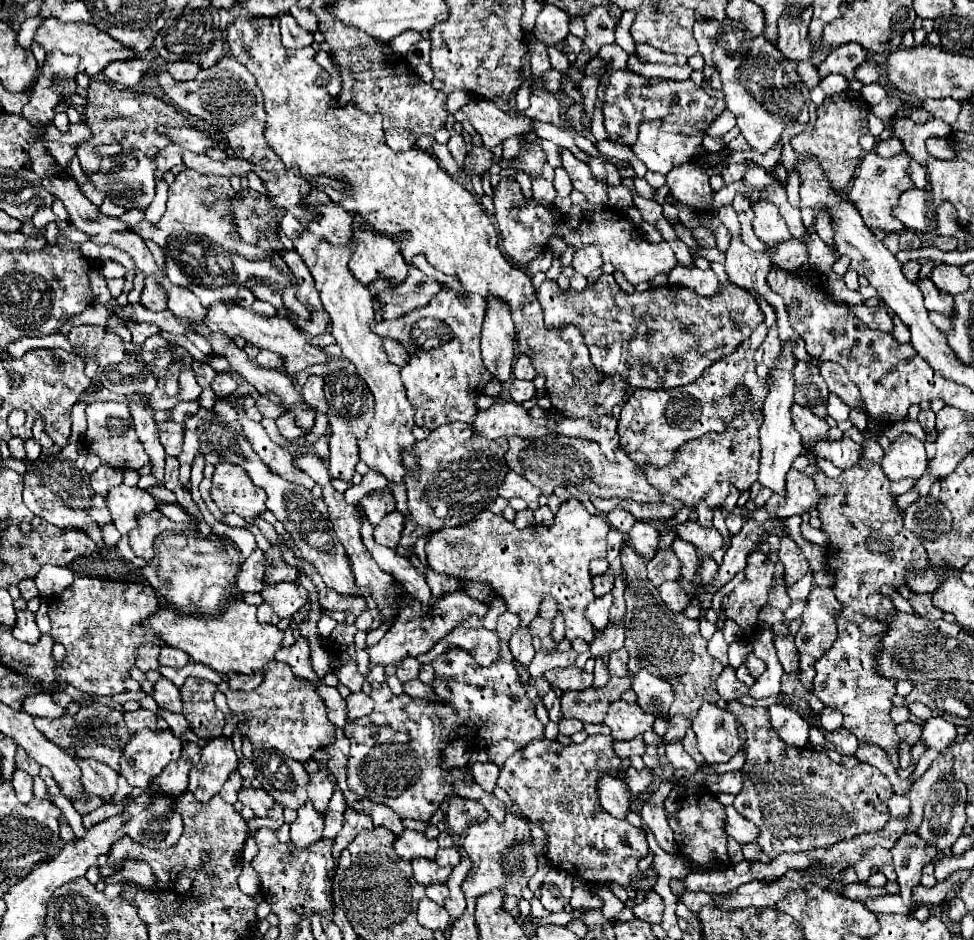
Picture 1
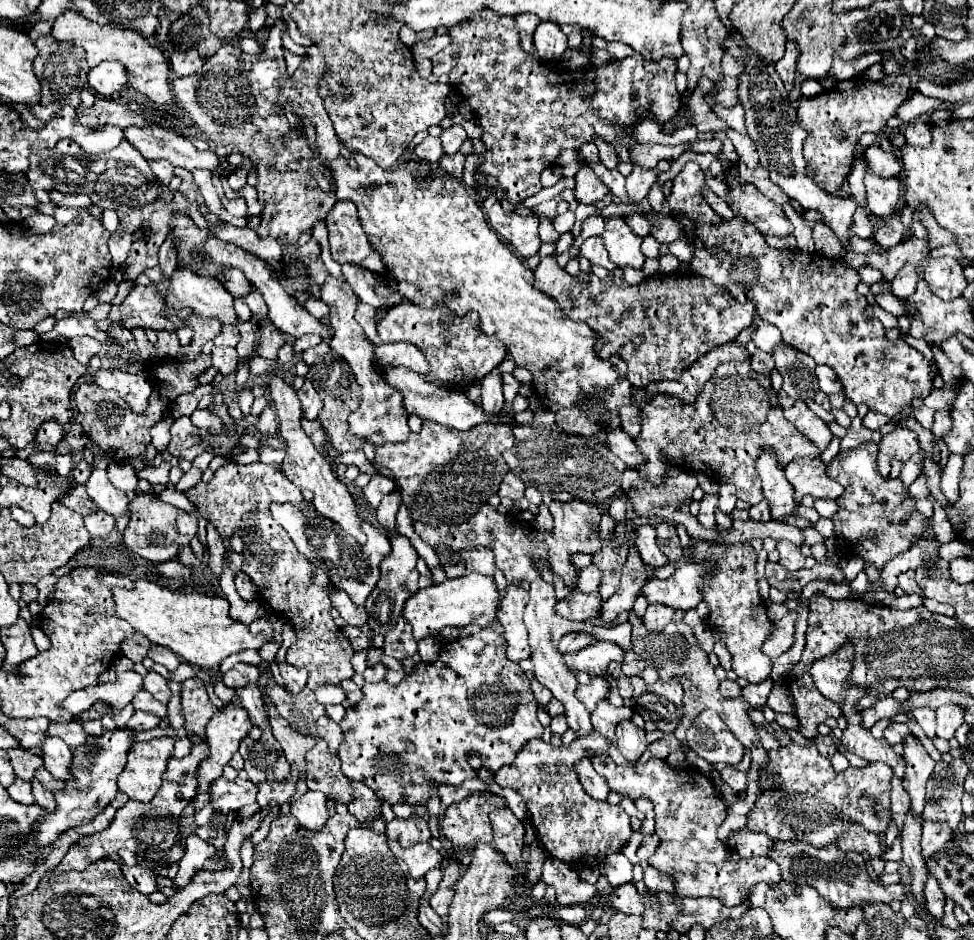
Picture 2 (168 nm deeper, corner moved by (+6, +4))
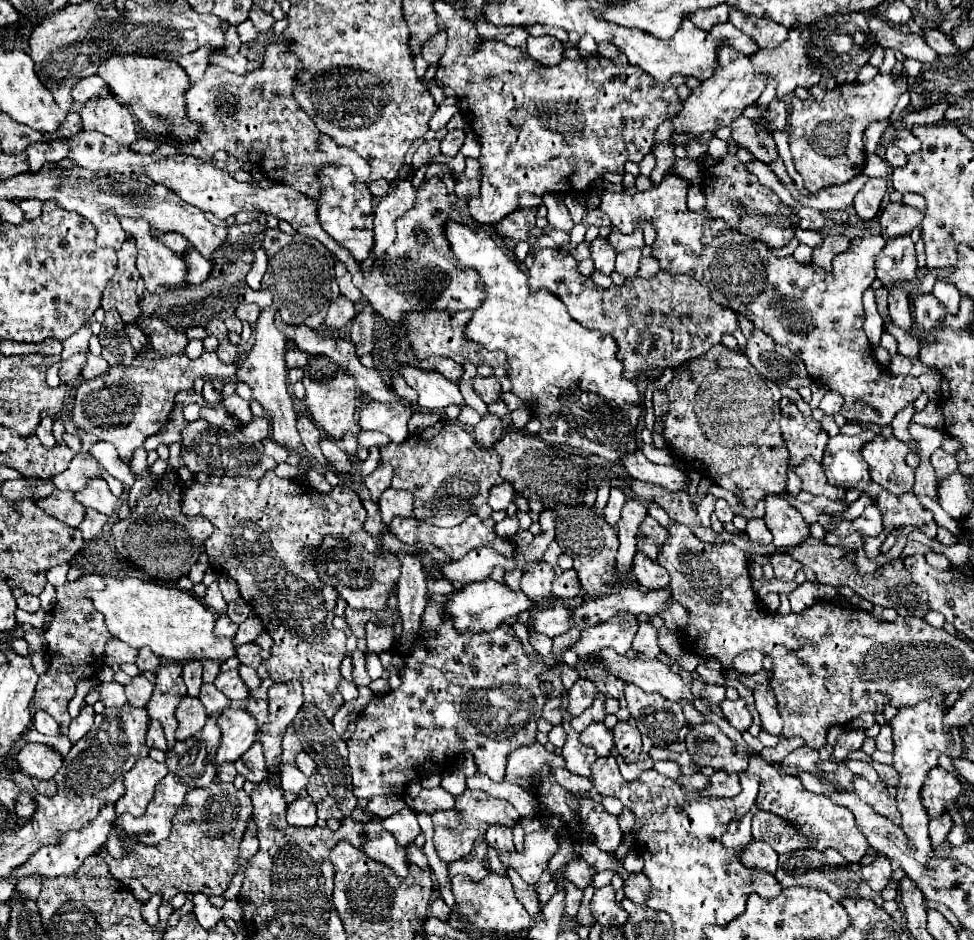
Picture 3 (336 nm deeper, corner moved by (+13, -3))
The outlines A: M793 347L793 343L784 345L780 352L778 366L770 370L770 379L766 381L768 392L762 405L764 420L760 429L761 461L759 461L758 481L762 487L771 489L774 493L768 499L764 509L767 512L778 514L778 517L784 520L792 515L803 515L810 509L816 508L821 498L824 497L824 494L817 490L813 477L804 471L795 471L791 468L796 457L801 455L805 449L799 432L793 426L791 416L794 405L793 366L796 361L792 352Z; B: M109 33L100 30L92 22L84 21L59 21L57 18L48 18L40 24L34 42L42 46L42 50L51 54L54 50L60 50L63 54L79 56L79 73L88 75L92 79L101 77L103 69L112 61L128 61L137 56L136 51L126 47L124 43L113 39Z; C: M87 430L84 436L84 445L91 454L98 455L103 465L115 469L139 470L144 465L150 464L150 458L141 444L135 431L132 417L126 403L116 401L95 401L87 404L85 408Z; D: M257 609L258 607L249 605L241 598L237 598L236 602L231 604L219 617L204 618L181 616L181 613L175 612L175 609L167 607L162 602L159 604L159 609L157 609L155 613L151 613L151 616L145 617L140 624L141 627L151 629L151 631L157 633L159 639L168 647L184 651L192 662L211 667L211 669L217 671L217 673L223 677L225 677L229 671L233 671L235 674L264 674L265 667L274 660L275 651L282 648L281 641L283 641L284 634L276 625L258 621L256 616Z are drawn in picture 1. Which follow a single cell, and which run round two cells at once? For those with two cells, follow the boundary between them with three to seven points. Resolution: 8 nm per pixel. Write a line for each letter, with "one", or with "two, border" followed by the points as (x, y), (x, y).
A: two, border (791, 468), (785, 476), (785, 493), (783, 495), (774, 494)
B: one
C: one
D: one

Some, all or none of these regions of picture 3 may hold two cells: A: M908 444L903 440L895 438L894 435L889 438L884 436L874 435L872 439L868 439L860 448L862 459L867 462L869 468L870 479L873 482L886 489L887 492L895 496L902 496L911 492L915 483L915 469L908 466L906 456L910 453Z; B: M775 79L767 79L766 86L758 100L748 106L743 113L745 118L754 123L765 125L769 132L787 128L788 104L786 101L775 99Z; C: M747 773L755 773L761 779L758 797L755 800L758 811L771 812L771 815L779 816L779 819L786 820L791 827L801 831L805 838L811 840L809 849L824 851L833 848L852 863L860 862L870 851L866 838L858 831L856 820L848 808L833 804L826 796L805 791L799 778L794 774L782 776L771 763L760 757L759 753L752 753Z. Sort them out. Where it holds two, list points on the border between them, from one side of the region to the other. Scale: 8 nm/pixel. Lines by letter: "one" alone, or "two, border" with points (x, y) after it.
A: one
B: one
C: one

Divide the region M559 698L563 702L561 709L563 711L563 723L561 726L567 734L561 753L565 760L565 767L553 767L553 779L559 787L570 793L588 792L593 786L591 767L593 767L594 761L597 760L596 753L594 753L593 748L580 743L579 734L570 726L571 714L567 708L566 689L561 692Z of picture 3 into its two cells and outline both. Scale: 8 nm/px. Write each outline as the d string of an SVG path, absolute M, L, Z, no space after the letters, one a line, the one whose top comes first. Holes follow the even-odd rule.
M566 689L561 692L559 698L562 699L563 702L561 709L561 711L563 711L563 723L561 726L567 734L561 753L561 756L563 756L565 760L565 768L567 768L571 774L591 779L591 767L593 767L594 761L597 760L596 753L594 753L593 748L580 743L579 734L570 726L569 720L571 714L567 708L568 697Z
M553 767L552 775L559 787L573 794L575 792L588 792L593 786L591 779L571 774L565 767Z

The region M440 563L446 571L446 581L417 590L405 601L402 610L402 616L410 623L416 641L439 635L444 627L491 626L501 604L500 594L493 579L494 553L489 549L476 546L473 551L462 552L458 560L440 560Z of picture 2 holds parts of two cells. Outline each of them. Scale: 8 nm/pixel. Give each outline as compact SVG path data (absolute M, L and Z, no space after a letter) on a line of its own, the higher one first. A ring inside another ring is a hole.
M483 547L462 552L458 560L440 560L447 578L459 578L470 573L493 576L495 569L494 553Z
M470 573L459 578L447 578L443 583L419 589L407 601L402 616L410 623L416 641L439 635L444 627L463 628L466 625L486 627L493 625L496 611L501 604L500 594L493 576Z

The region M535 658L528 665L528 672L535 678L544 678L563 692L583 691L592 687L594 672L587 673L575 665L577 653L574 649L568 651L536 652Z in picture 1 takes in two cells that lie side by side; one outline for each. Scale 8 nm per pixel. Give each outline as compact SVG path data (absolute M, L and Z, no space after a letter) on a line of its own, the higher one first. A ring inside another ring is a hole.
M572 648L563 653L556 650L553 653L544 653L539 650L534 657L533 661L528 665L528 672L531 676L540 678L544 676L547 670L574 664L577 659L577 653Z
M571 664L567 667L547 670L544 678L551 686L562 689L563 692L583 691L592 687L594 672L587 673L577 665Z

